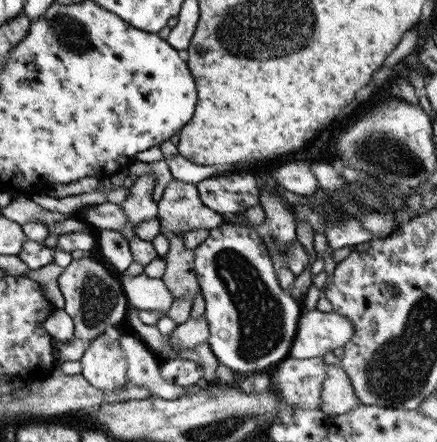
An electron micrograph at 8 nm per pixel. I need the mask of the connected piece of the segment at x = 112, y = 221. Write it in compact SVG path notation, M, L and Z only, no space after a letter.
M106 201L104 204L88 206L79 214L81 219L94 228L113 231L124 230L128 224L128 217L121 205Z

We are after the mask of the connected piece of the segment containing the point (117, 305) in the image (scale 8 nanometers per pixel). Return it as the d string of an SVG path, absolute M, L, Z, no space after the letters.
M87 255L72 260L57 278L64 296L64 312L74 321L74 336L80 340L92 340L108 327L126 321L128 304L124 289L118 277L111 274L95 256Z

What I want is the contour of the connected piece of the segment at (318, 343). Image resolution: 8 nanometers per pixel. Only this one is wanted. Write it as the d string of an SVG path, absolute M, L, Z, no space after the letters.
M303 310L289 356L302 360L322 357L328 351L347 346L354 334L354 325L334 311Z

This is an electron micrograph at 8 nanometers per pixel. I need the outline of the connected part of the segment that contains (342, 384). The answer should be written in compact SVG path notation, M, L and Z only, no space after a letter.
M340 365L325 366L326 378L322 382L321 403L319 409L328 416L347 413L351 408L359 407L361 402L355 395L347 372Z

